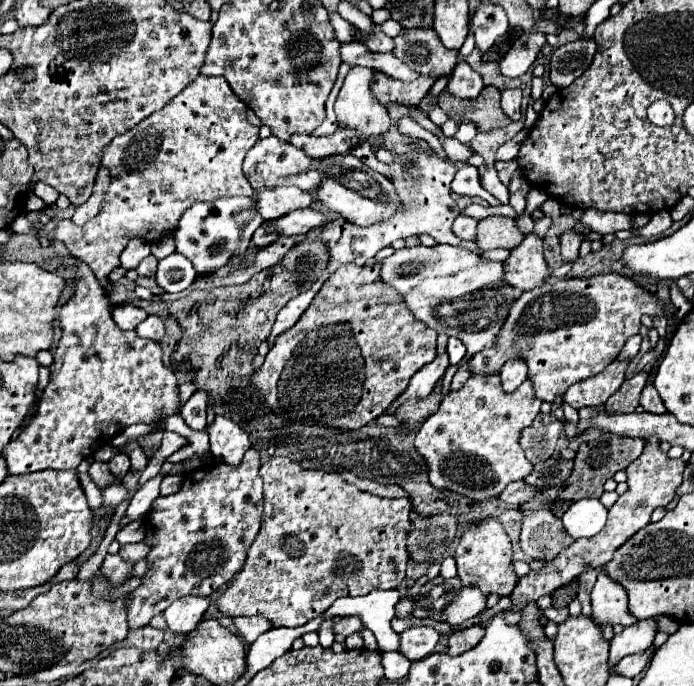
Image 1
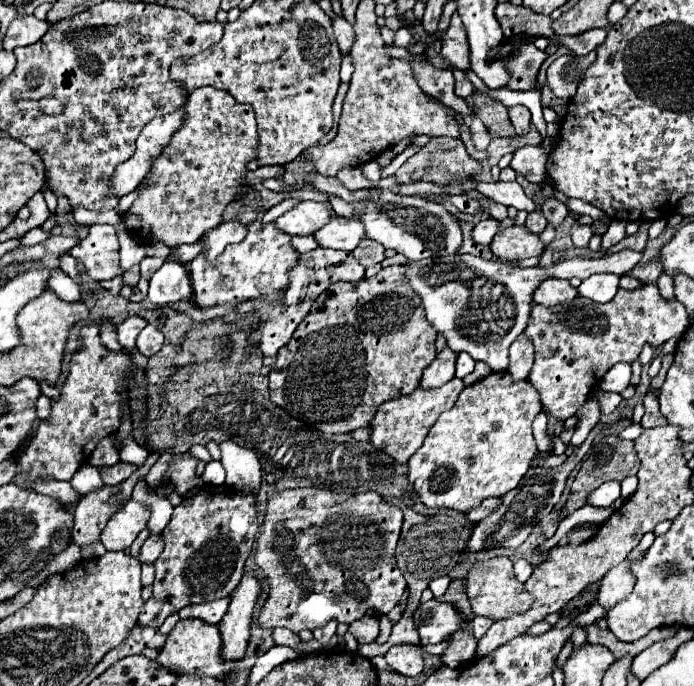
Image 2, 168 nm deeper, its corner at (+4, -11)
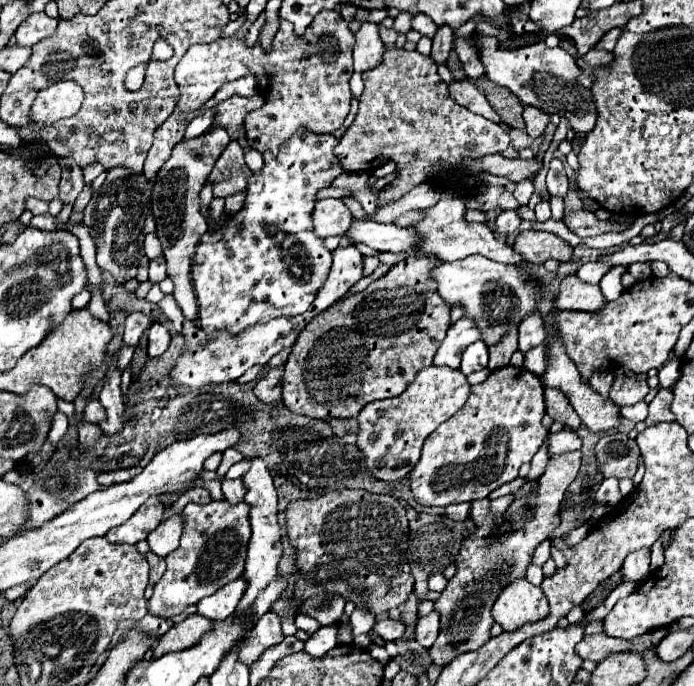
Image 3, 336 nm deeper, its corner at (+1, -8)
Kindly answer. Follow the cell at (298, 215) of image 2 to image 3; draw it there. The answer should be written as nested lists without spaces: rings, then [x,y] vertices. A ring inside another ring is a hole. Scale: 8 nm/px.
[[[321,199],[315,205],[313,211],[313,223],[315,223],[315,233],[319,237],[329,237],[329,235],[345,235],[347,229],[351,227],[353,215],[349,213],[347,205],[341,199]]]

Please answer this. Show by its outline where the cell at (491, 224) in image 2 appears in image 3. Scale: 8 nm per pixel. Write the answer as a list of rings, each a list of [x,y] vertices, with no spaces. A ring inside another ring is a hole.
[[[503,211],[495,221],[495,231],[499,235],[509,235],[517,231],[519,225],[521,225],[521,217],[517,215],[517,211]]]

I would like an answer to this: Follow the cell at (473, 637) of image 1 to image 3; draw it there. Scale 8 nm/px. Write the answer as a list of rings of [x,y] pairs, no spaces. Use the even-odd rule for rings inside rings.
[[[581,451],[561,453],[553,455],[547,463],[545,473],[539,477],[537,485],[537,497],[529,501],[529,507],[533,509],[531,523],[527,523],[521,529],[509,529],[505,533],[499,533],[499,527],[507,523],[505,515],[493,515],[491,513],[491,499],[473,501],[469,521],[475,523],[475,531],[463,539],[463,545],[459,549],[459,555],[455,557],[457,573],[447,583],[441,597],[435,601],[435,609],[441,615],[441,633],[435,641],[435,645],[429,649],[429,655],[435,665],[449,665],[459,653],[463,651],[475,651],[481,645],[491,639],[491,627],[495,625],[495,619],[491,617],[491,605],[495,597],[503,591],[503,587],[511,585],[511,581],[525,579],[527,567],[531,565],[533,551],[547,539],[553,537],[553,531],[561,523],[561,501],[565,497],[567,487],[573,483],[573,479],[579,473],[581,465]]]

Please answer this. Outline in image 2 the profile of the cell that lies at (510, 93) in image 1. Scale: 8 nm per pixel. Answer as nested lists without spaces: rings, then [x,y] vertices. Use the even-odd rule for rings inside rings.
[[[512,106],[508,108],[510,122],[518,134],[526,134],[530,126],[530,110],[526,106]]]

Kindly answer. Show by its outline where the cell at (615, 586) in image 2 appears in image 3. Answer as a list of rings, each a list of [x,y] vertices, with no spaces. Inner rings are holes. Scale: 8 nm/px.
[[[639,549],[635,553],[629,553],[621,573],[625,581],[639,581],[641,577],[645,577],[649,573],[649,559],[651,559],[651,551],[649,549]]]

